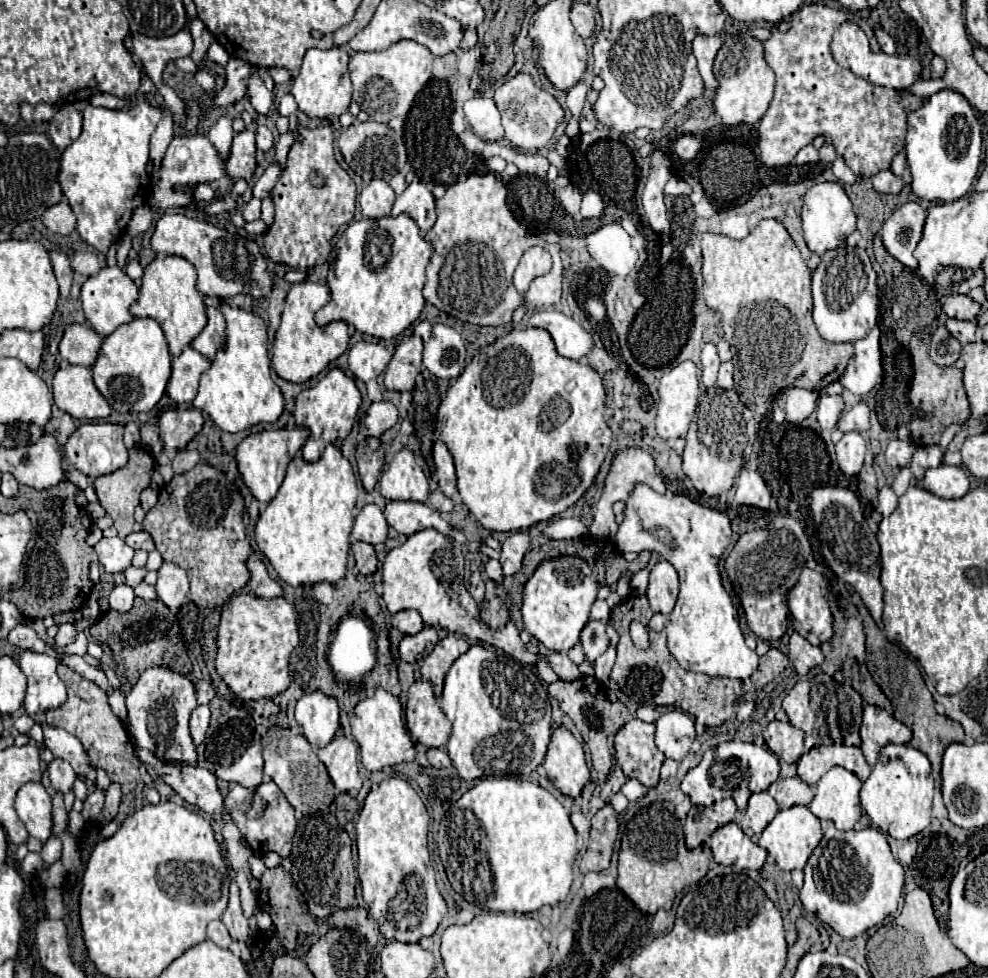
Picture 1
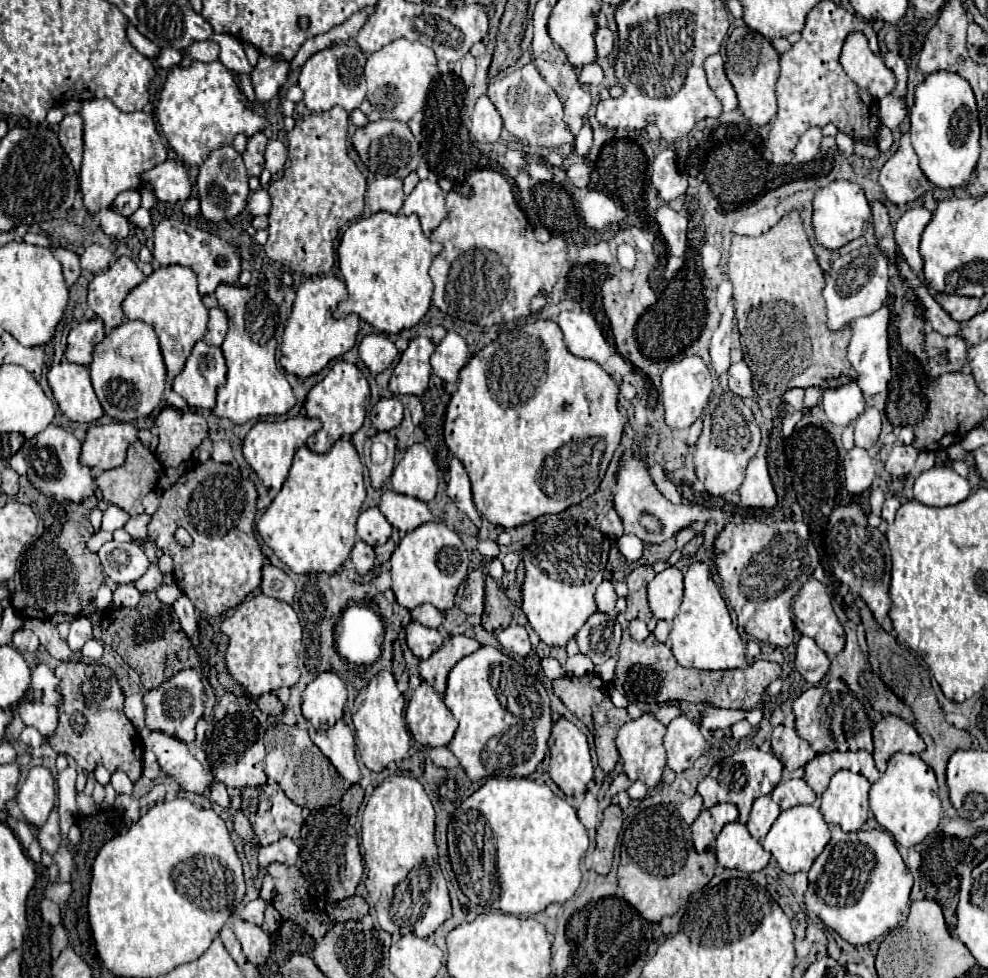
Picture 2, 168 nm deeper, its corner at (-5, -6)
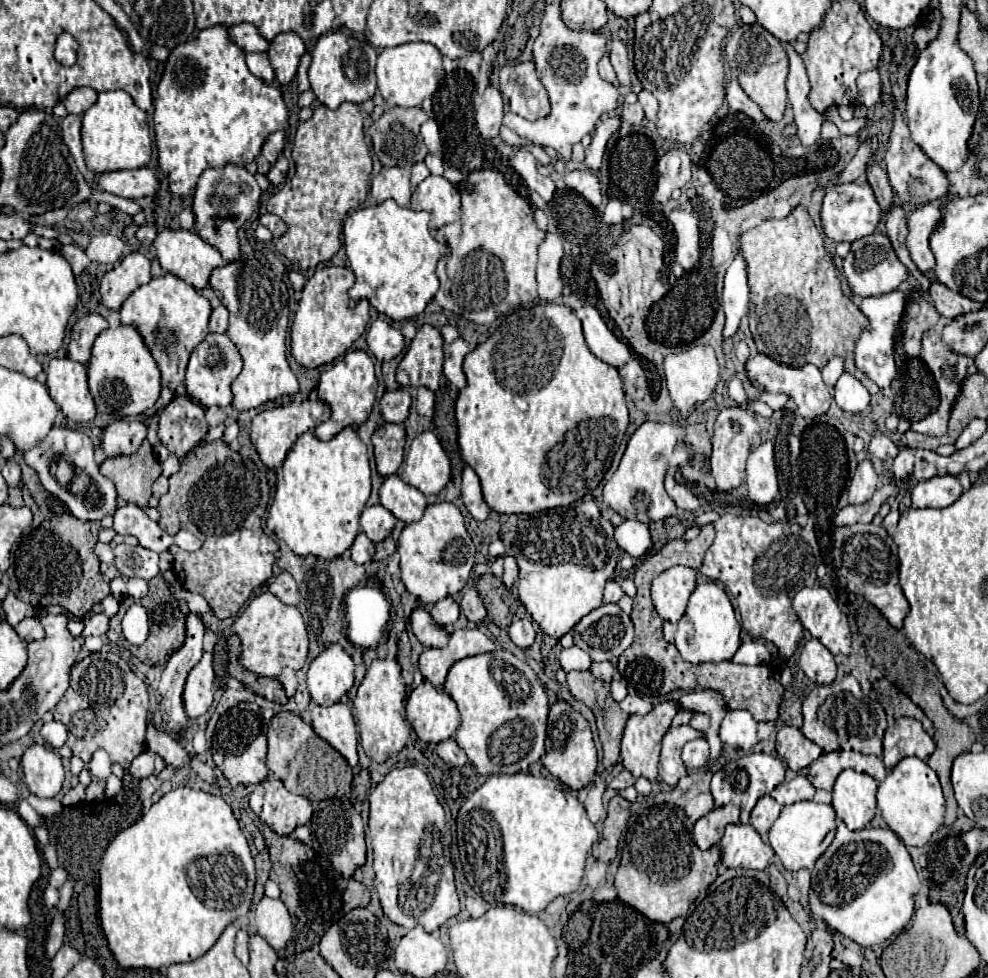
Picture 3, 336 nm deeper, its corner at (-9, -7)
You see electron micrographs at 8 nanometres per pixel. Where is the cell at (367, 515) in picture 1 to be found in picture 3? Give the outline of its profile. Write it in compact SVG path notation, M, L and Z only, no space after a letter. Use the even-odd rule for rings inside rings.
M373 505L373 507L367 507L361 513L359 523L361 523L361 529L367 533L367 537L373 543L377 543L377 541L383 541L385 537L389 537L389 533L393 531L397 519L383 505Z

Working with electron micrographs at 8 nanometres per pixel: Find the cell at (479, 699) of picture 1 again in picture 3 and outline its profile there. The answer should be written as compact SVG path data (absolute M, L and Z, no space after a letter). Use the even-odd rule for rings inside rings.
M499 649L471 659L461 659L447 673L445 693L453 697L463 719L455 741L481 775L527 773L529 765L543 757L549 713L545 687L533 669L511 651ZM513 725L517 727L511 729Z

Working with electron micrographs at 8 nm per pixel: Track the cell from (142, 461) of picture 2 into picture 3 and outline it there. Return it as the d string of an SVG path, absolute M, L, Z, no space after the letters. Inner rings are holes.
M145 439L133 455L107 457L101 463L101 473L115 481L119 497L145 509L151 497L151 483L161 475L161 467Z

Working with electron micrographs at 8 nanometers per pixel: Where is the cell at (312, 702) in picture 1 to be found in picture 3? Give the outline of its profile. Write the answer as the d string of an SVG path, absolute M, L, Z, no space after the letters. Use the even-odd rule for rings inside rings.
M333 643L321 651L309 665L307 687L317 703L337 703L353 687L355 663L347 651Z

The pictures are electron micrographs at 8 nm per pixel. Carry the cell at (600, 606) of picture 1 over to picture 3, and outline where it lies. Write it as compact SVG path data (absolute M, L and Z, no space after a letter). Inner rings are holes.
M609 579L609 581L607 581L607 585L605 585L605 595L603 595L603 601L605 601L605 603L617 603L623 595L625 595L625 593L621 591L621 587L619 587L613 579Z

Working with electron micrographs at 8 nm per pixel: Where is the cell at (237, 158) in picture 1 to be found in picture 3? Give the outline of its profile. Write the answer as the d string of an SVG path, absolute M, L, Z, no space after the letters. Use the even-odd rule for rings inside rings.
M283 131L271 133L269 139L267 139L267 143L263 145L261 155L255 159L257 165L259 165L259 173L263 173L263 175L269 173L271 165L277 161L277 157L279 157L281 151L283 151L283 147L285 147L285 133L283 133Z

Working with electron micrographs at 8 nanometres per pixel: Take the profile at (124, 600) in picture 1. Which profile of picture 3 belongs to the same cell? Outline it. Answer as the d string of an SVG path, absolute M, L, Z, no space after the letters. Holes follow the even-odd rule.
M129 577L129 579L127 579L127 591L129 591L129 595L131 595L135 601L139 601L141 597L147 595L147 581L141 579L141 577Z

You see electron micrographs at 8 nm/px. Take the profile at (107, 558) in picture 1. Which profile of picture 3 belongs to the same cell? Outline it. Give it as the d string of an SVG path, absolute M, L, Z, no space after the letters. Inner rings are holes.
M117 545L115 547L115 567L119 569L121 577L139 575L143 579L153 579L159 575L159 555L155 551L149 551L141 545Z

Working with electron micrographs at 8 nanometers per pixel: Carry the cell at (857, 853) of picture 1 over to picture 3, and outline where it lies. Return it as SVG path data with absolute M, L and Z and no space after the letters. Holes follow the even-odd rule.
M837 821L837 835L813 867L809 907L831 929L863 947L871 947L899 935L911 921L915 895L921 883L911 855L891 829L849 831Z

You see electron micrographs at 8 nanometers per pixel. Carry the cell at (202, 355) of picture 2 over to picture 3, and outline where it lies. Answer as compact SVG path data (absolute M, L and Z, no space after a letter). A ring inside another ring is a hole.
M209 333L191 353L189 365L187 365L187 375L185 375L185 389L189 397L193 397L199 405L203 407L227 407L233 401L231 393L231 383L233 379L241 373L243 361L241 355L235 347L235 343L225 335L225 333Z

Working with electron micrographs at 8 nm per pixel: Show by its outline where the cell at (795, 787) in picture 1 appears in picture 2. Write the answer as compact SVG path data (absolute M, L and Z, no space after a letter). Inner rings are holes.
M789 780L777 784L777 788L771 792L771 798L779 804L781 810L817 802L817 794L805 784L805 780Z

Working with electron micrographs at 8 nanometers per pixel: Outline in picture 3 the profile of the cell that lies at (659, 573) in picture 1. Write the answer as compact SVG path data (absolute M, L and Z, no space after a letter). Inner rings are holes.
M675 565L657 575L653 579L651 595L659 617L677 623L683 617L689 595L693 593L695 587L697 587L695 569L689 569L685 565Z

